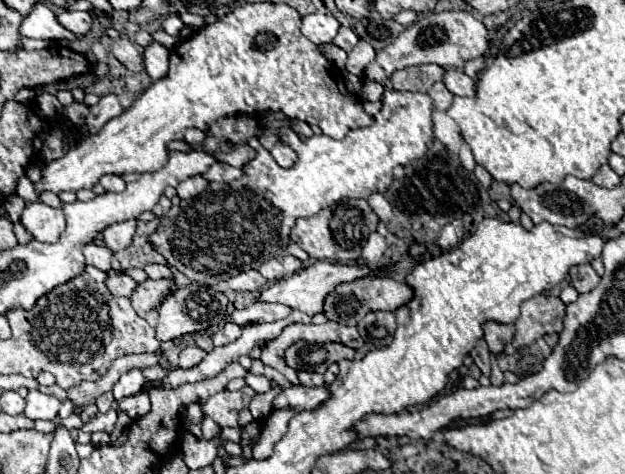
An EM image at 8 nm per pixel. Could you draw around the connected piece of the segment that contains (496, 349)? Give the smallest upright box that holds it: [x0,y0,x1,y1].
[484,322,514,354]

